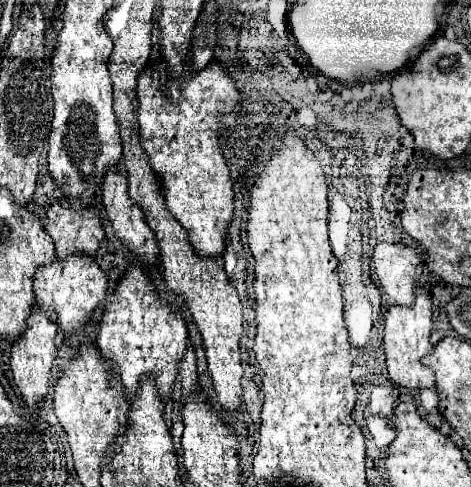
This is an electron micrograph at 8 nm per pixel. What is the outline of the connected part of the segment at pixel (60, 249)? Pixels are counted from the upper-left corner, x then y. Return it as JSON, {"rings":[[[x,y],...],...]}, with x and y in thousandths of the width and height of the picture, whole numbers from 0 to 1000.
{"rings":[[[127,409],[102,425],[98,474],[115,491],[119,528],[136,536],[149,524],[200,528],[221,470],[200,429],[178,429],[161,409]]]}

